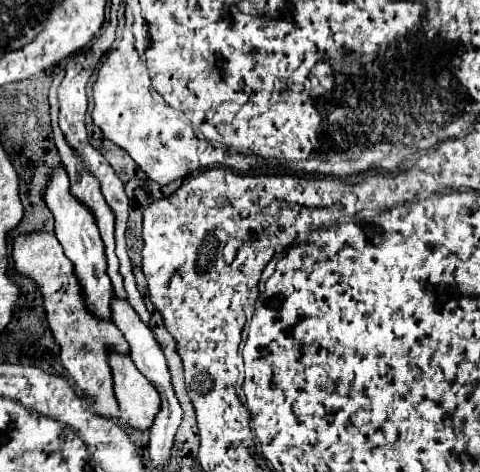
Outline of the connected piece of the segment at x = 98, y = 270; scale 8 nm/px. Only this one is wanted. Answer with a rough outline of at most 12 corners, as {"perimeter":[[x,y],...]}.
{"perimeter":[[48,176],[54,234],[72,260],[88,310],[110,318],[112,284],[96,218],[68,184]]}

